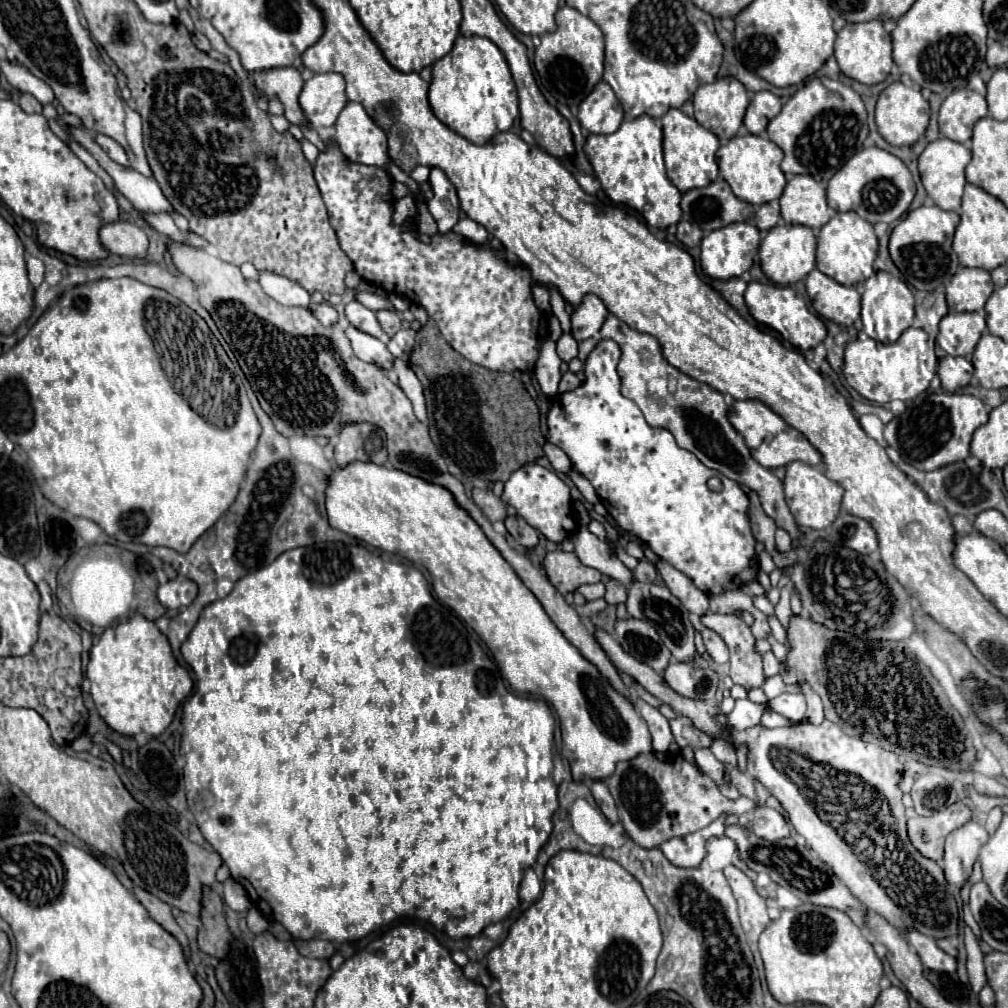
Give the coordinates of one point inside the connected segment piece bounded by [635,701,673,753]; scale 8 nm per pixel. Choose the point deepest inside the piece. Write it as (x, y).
(661, 737)

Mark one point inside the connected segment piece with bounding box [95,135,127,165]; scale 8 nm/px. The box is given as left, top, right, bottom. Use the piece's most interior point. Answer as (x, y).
(112, 148)

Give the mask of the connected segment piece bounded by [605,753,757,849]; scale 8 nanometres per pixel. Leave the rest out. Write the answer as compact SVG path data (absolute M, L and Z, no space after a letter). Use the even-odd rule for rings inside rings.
M643 753L631 761L617 763L615 773L605 779L605 783L617 803L625 833L645 849L657 849L671 837L695 833L715 821L721 813L743 815L757 807L757 803L747 797L739 797L737 801L727 799L707 775L693 769L679 753L663 755L661 763L655 753Z

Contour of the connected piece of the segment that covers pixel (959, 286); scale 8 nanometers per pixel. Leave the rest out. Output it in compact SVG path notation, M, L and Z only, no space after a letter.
M961 267L947 285L947 303L957 311L979 311L993 289L989 271Z

